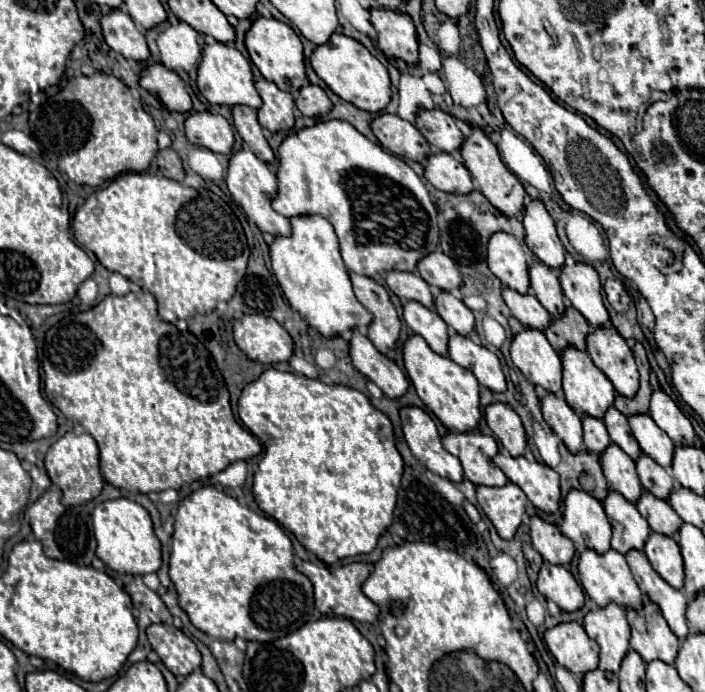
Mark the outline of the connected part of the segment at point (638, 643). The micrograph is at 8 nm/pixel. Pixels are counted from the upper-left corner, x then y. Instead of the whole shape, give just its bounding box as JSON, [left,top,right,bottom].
[626,594,680,664]

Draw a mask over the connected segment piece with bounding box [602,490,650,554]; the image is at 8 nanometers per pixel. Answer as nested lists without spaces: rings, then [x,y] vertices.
[[[614,490],[608,492],[602,504],[614,530],[612,548],[622,554],[626,554],[632,548],[642,548],[650,534],[650,526],[646,524],[646,518],[638,512],[638,508]]]

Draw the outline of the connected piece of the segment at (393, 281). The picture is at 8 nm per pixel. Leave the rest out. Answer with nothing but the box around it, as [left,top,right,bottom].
[386,272,434,306]

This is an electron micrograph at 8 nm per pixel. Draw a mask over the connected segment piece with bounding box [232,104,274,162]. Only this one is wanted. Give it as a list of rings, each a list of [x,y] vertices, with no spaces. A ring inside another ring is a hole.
[[[236,104],[236,106],[232,106],[232,116],[234,116],[234,126],[236,126],[238,134],[248,144],[248,148],[260,160],[272,162],[274,160],[274,152],[272,152],[272,148],[268,146],[268,142],[266,142],[266,138],[262,134],[262,128],[260,128],[258,118],[256,118],[256,110],[250,108],[250,106]]]

